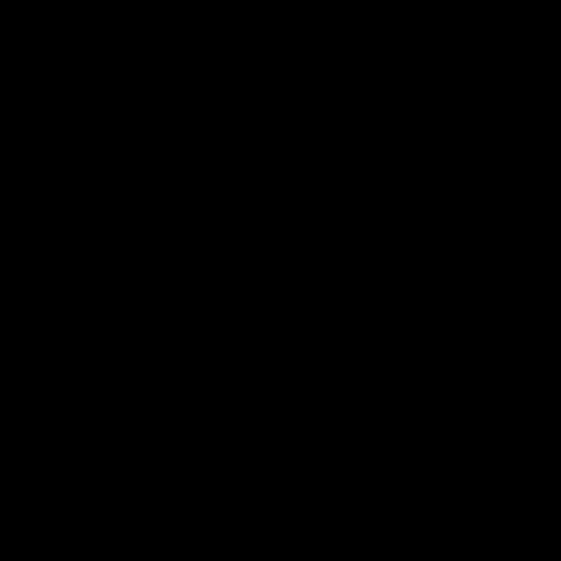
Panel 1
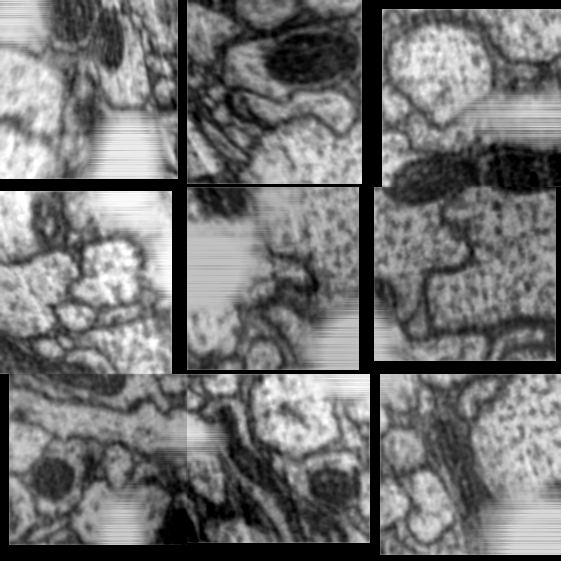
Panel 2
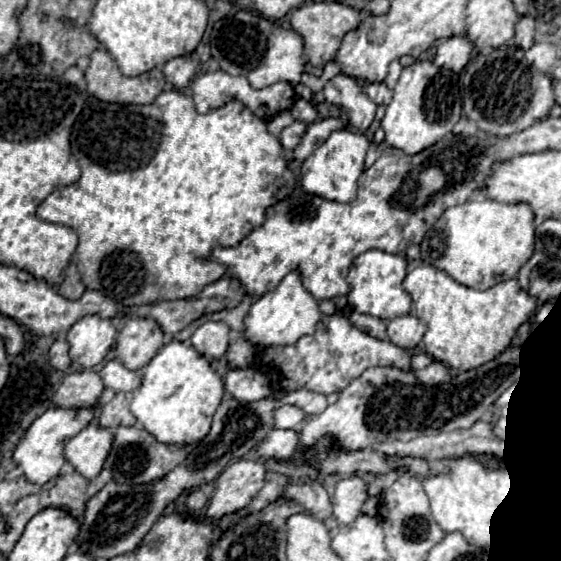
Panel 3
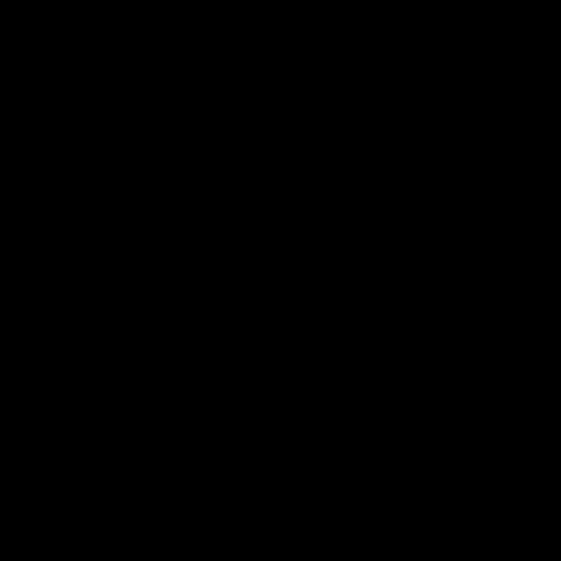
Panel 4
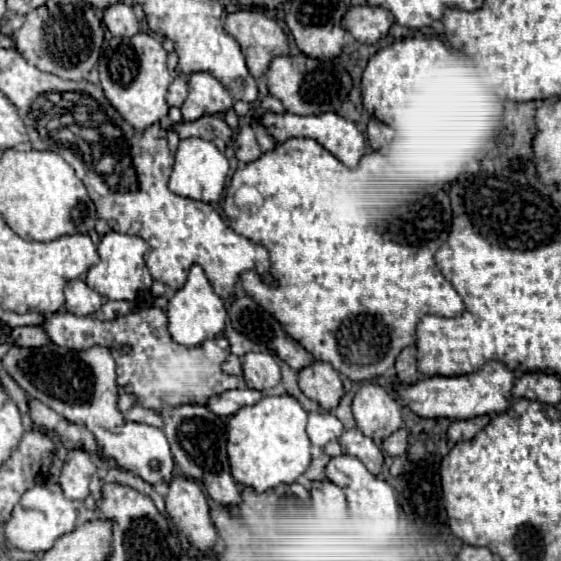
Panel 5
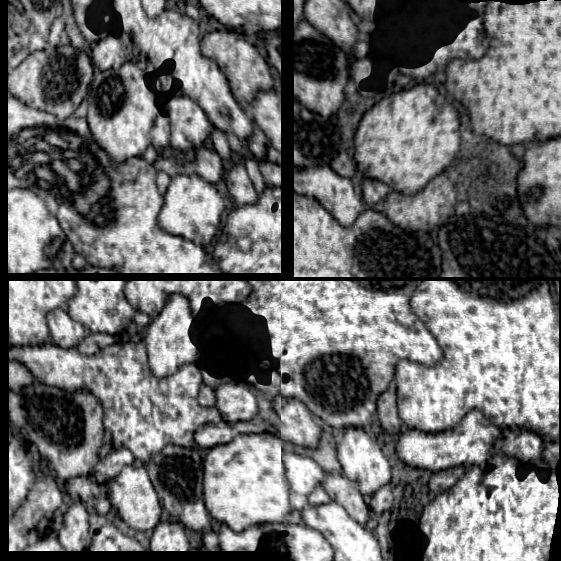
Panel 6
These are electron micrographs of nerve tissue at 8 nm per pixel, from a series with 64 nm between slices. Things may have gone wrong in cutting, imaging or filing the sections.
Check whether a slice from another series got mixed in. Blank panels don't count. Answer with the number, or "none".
none

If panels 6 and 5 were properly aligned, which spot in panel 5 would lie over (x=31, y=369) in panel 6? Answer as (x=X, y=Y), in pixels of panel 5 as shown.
(x=42, y=335)

